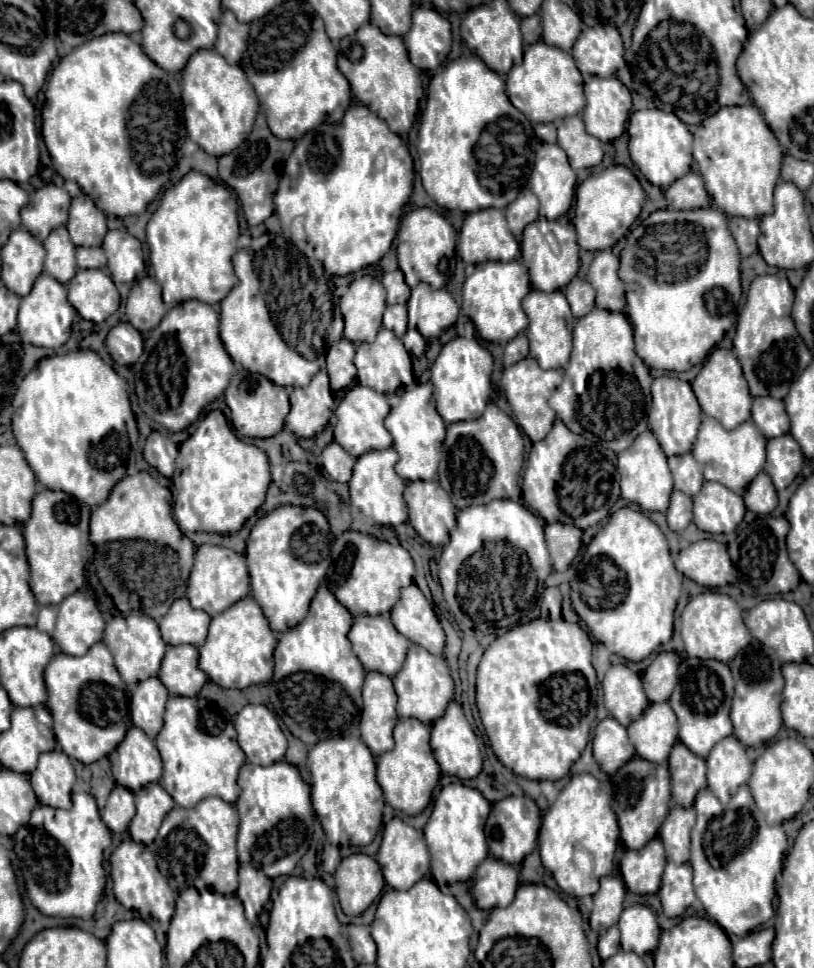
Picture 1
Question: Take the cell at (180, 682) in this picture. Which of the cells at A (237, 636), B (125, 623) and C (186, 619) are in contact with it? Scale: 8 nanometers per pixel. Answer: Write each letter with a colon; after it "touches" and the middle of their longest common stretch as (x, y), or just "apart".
A: touches (200, 666)
B: touches (161, 660)
C: touches (184, 643)

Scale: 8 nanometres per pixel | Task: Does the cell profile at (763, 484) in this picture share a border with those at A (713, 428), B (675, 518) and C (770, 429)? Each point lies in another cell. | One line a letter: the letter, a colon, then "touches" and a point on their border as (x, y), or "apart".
A: touches (751, 481)
B: apart
C: apart

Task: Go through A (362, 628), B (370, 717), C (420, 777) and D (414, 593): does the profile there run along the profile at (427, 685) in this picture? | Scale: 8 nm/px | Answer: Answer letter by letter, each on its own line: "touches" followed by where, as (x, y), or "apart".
A: touches (403, 661)
B: touches (396, 698)
C: touches (415, 718)
D: touches (426, 650)

